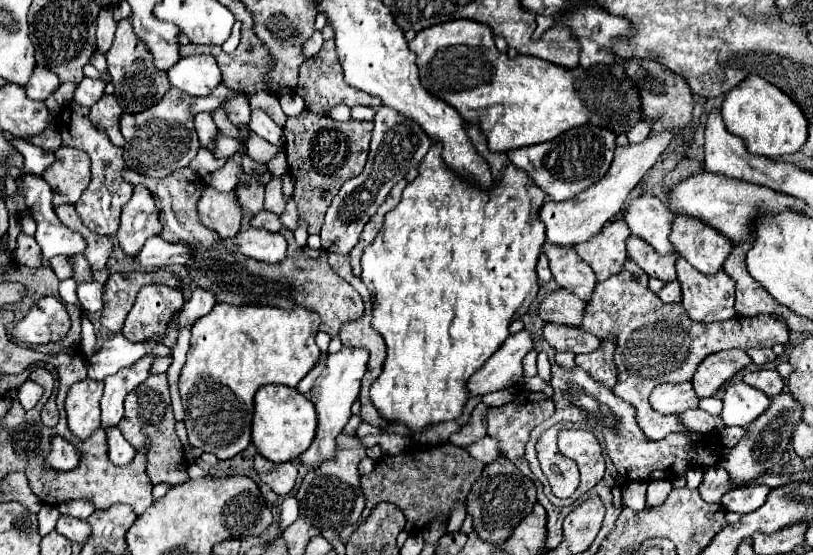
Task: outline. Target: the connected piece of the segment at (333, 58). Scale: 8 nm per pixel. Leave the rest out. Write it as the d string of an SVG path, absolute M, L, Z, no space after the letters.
M335 38L325 40L321 52L317 54L317 58L307 60L301 70L299 70L299 84L295 88L295 92L305 100L305 108L309 108L311 112L325 116L331 108L345 104L345 106L379 106L379 98L375 96L367 96L365 92L359 92L355 88L351 88L349 84L345 84L343 80L343 68L339 64L337 58L337 50L335 50Z

